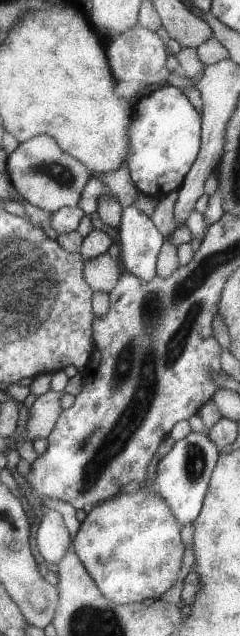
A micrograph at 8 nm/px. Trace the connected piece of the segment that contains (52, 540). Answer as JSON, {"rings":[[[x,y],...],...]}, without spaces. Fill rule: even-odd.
{"rings":[[[46,509],[40,517],[36,531],[38,553],[46,562],[57,565],[72,543],[72,537],[64,524],[62,514],[56,510]]]}

